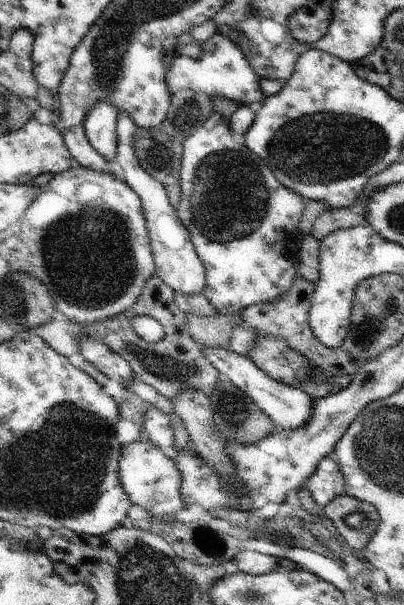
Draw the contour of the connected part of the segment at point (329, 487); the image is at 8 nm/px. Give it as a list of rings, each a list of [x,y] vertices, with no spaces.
[[[325,457],[319,462],[315,474],[307,480],[307,489],[313,500],[323,507],[344,493],[344,476],[334,459]]]

